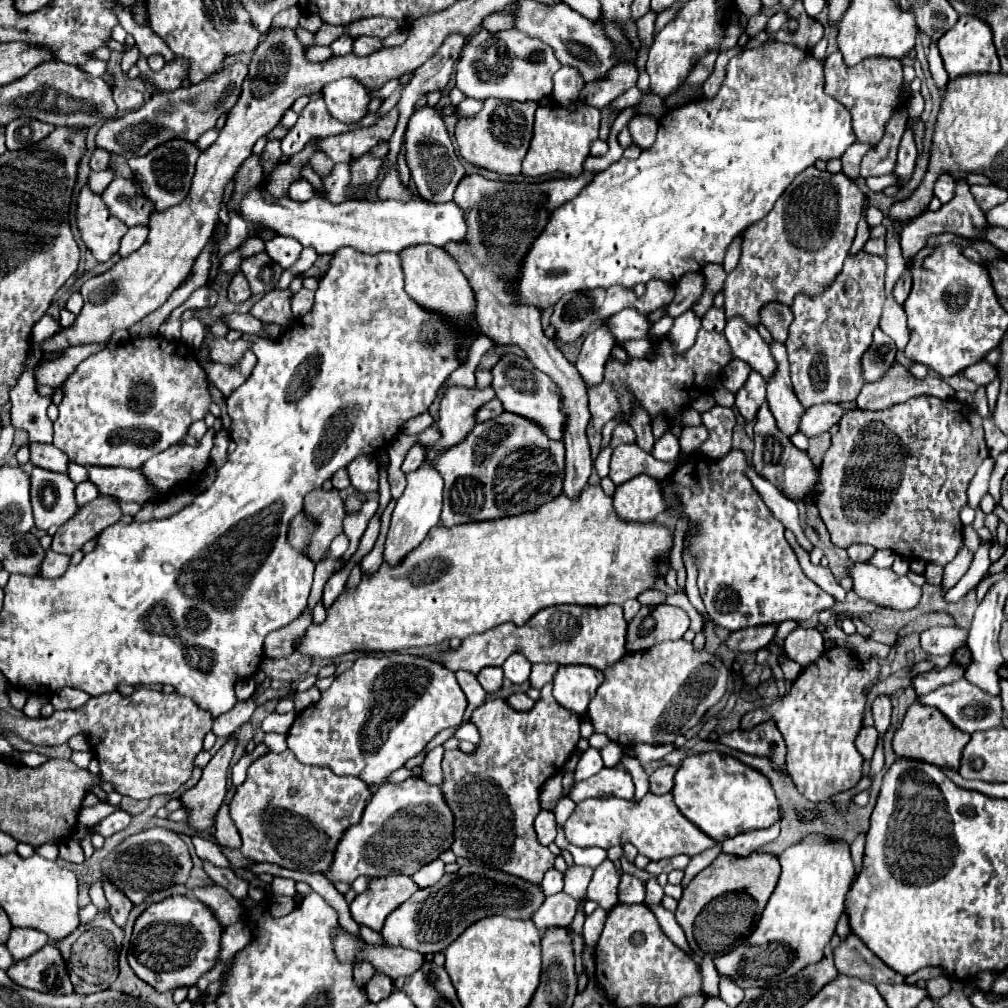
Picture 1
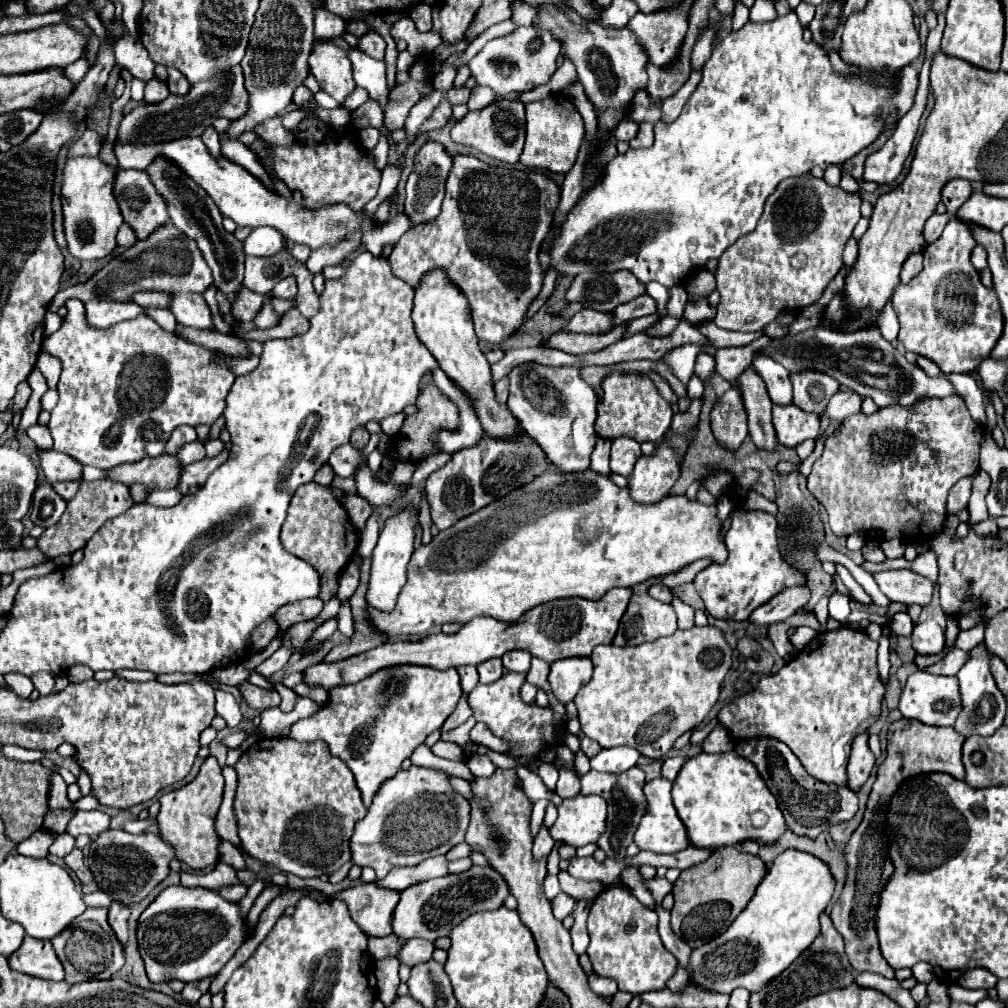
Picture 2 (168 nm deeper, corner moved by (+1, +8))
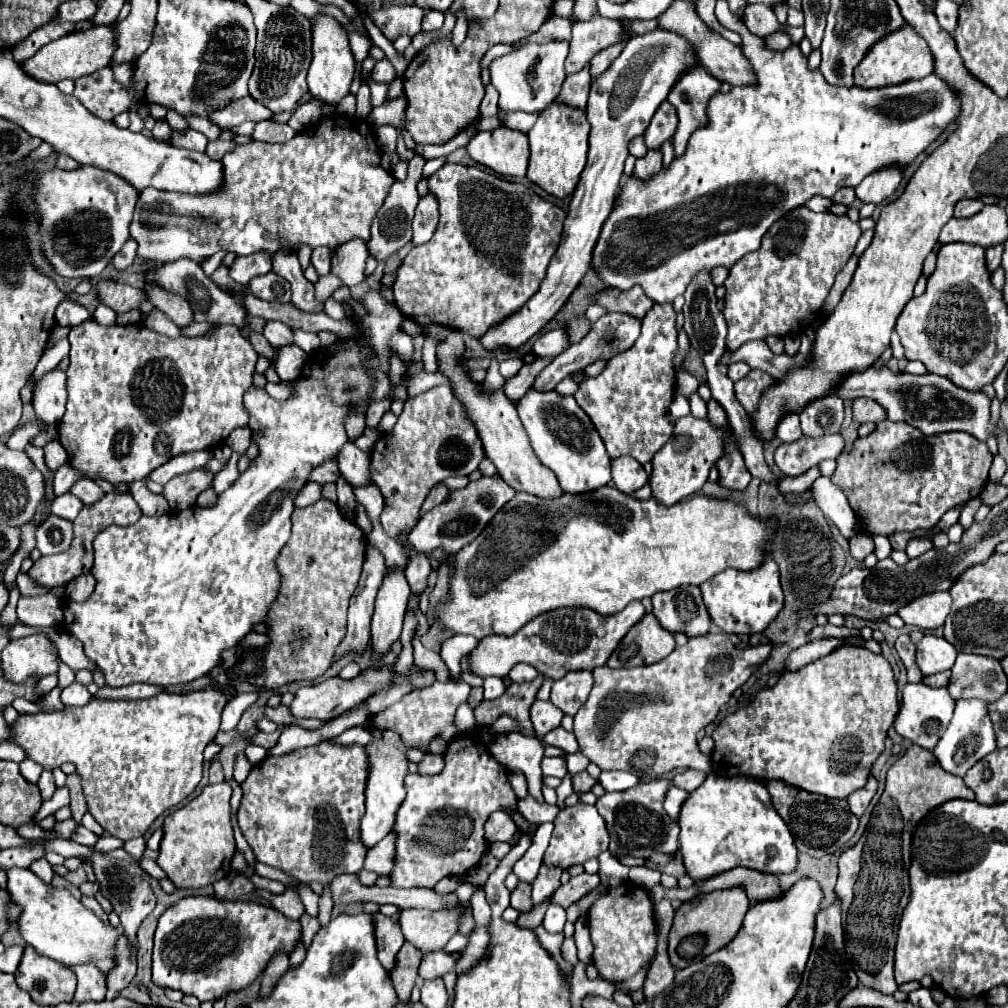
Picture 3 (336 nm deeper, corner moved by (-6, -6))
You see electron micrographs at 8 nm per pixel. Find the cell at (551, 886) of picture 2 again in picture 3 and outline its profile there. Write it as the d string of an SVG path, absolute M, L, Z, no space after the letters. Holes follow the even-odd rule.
M551 904L545 914L543 924L545 924L545 930L549 930L549 932L561 932L563 924L565 924L565 908Z

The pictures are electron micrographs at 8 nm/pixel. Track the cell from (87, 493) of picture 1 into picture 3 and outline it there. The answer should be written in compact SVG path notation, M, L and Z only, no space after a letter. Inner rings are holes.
M63 494L63 496L57 496L53 500L53 506L51 506L51 512L59 518L65 518L65 520L75 520L79 510L83 508L83 502L79 502L73 494Z

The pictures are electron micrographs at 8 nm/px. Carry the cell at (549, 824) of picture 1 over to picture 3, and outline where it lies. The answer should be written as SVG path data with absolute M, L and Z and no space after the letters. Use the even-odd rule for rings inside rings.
M541 864L539 868L539 874L537 878L533 880L533 902L539 904L541 900L549 898L553 894L553 890L557 890L561 884L559 884L559 878L561 878L563 870L559 866L547 866L547 864Z

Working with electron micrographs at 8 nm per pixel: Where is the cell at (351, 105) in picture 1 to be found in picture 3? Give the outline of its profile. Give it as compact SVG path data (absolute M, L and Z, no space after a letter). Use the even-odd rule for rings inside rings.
M317 14L311 20L313 20L313 62L307 74L309 92L335 106L349 94L349 88L355 76L355 58L351 54L347 34L335 18Z

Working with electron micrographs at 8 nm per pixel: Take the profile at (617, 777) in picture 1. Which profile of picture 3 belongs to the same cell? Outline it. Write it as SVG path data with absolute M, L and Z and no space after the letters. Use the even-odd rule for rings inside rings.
M655 778L651 782L641 782L635 788L623 790L623 792L605 792L601 798L597 798L597 812L605 818L607 830L611 836L609 852L621 860L625 856L633 858L649 858L653 852L673 852L679 848L677 836L679 836L679 824L673 822L661 802L665 798L665 792L669 790L667 778Z

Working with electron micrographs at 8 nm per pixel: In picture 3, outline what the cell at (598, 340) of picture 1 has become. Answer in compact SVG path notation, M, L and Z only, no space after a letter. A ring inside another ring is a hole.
M531 388L529 394L525 394L525 398L521 398L517 404L517 412L535 454L547 468L555 472L559 486L565 492L589 492L605 486L611 480L611 458L605 452L603 440L573 396L561 396L555 390L541 392L537 388Z

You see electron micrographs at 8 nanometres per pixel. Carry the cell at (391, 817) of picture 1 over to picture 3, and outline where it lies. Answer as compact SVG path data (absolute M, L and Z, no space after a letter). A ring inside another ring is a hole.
M461 732L457 738L453 738L453 742L447 744L447 750L445 750L445 768L441 774L437 776L421 776L421 774L409 774L405 778L405 788L407 788L407 796L403 800L403 804L399 806L397 814L395 814L395 824L393 824L393 832L397 834L395 838L395 860L393 860L393 872L391 872L391 888L433 888L443 876L463 876L469 868L477 866L479 864L479 858L487 852L487 842L485 842L485 836L483 836L483 824L487 822L487 816L495 810L501 810L501 808L515 808L515 802L517 802L517 796L513 794L509 782L507 782L507 770L487 752L489 748L485 746L483 738L477 736L477 734L465 734Z

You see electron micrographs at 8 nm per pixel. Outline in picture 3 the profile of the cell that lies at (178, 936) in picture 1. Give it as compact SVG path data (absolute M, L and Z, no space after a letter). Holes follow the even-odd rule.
M191 896L183 898L177 904L169 906L161 918L155 932L155 946L153 946L153 982L161 988L173 988L183 994L197 996L201 1002L225 996L231 990L241 990L249 986L267 966L275 952L291 952L295 942L301 936L301 924L297 920L285 918L275 908L267 908L253 900L233 900L221 902L205 896Z

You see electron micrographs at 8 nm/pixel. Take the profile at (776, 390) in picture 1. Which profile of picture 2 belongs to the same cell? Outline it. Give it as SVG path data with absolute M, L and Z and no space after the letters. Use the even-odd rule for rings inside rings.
M774 406L772 424L778 442L786 448L796 448L804 440L816 440L820 432L820 418L816 414L802 412L798 406Z

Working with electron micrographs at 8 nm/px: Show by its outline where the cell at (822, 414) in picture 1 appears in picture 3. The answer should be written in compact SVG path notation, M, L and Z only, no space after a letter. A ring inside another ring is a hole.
M857 398L853 400L853 422L879 422L885 420L887 414L885 410L881 410L881 406L877 406L877 402L869 400L869 398Z

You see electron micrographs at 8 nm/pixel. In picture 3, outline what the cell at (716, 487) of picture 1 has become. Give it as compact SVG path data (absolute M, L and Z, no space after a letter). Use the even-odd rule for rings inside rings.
M763 554L763 562L755 570L723 570L705 584L699 586L703 602L709 610L713 624L725 634L757 634L767 628L767 624L783 608L783 588L779 582L779 566L773 554Z

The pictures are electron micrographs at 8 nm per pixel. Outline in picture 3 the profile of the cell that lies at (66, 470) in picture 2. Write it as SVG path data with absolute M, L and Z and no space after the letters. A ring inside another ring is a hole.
M79 478L79 480L69 488L69 492L71 492L73 496L77 496L83 504L93 504L93 502L97 502L97 500L103 496L101 486L99 486L97 482L93 482L91 478Z

